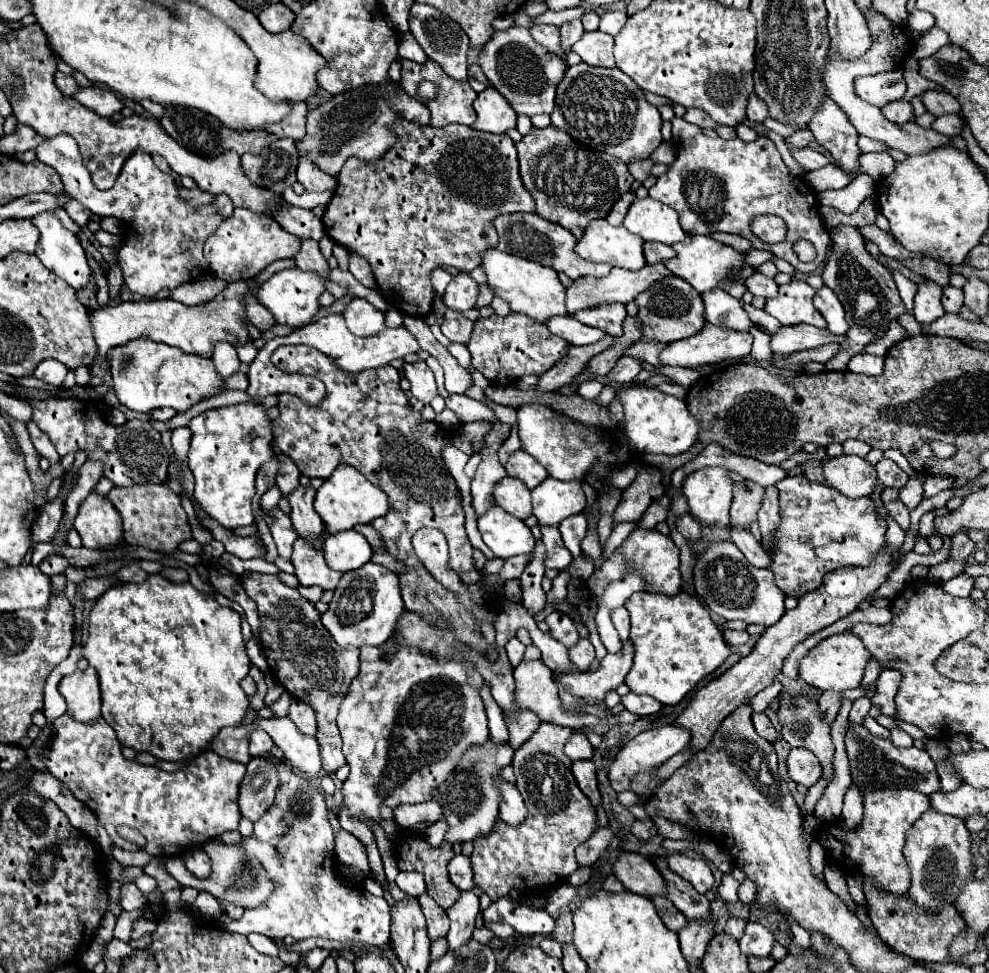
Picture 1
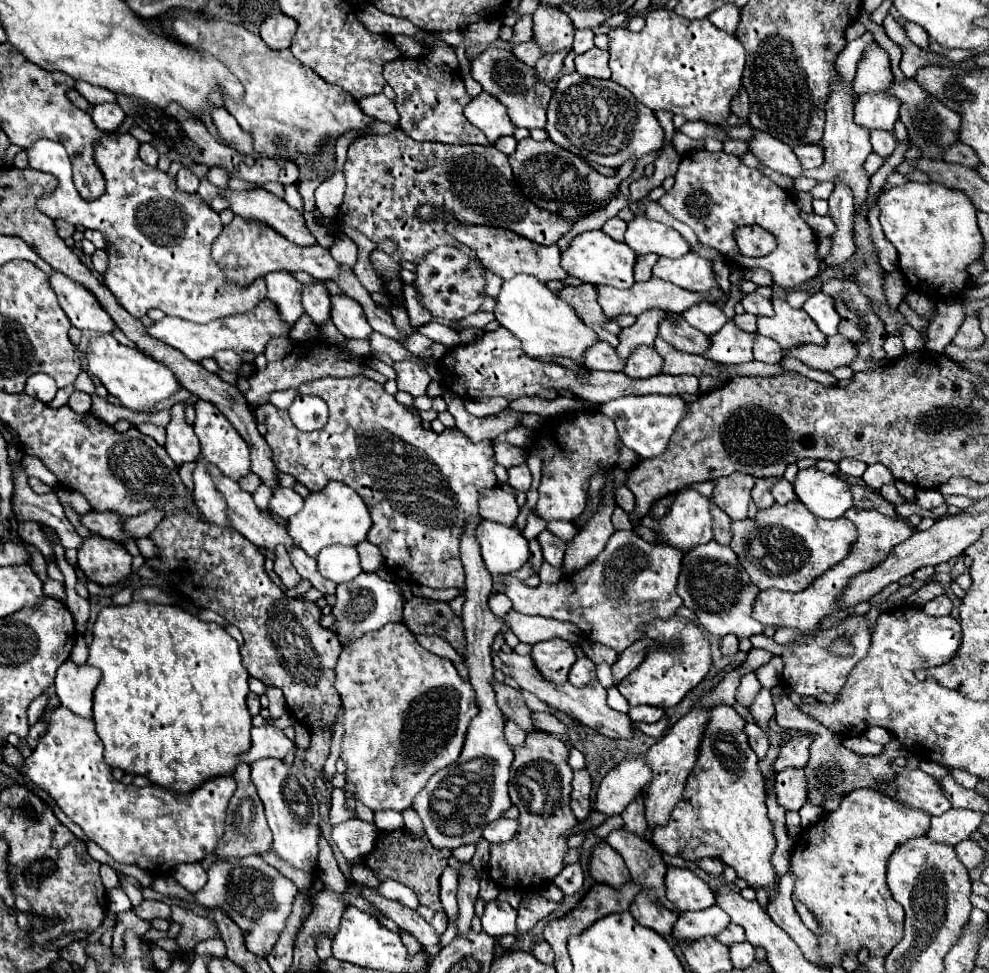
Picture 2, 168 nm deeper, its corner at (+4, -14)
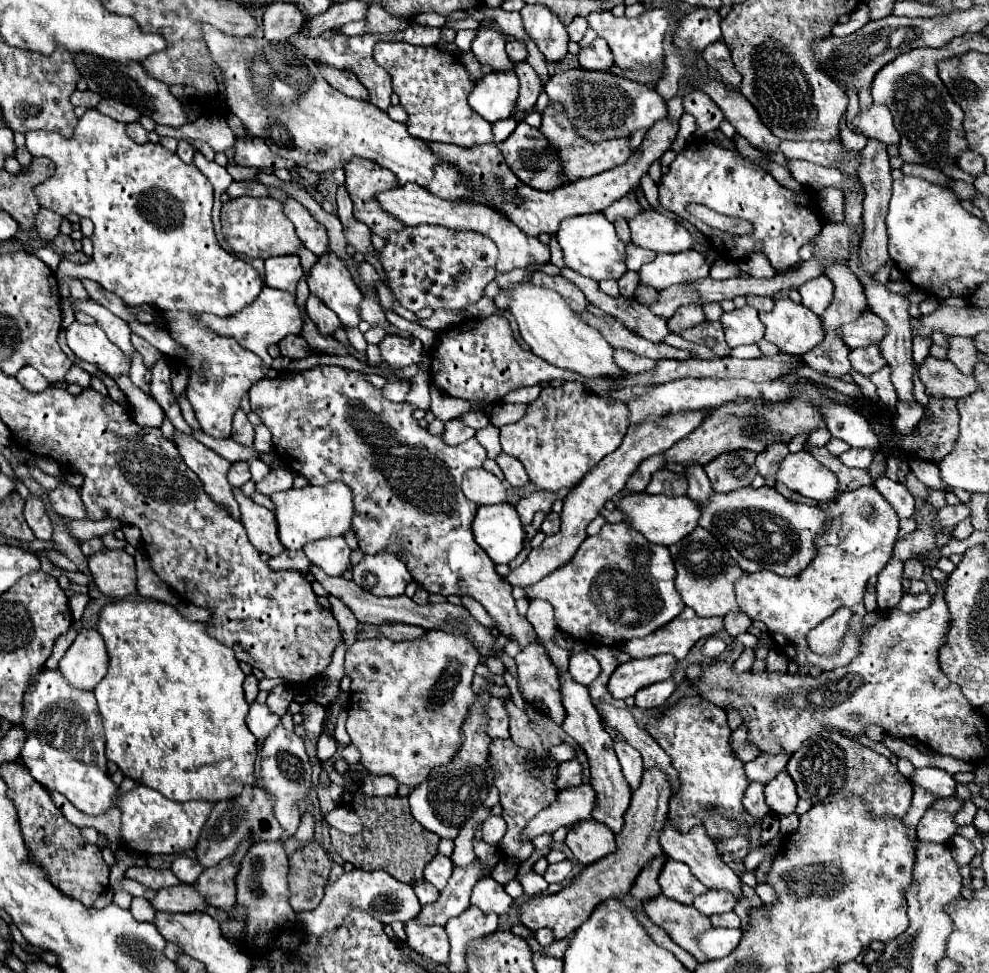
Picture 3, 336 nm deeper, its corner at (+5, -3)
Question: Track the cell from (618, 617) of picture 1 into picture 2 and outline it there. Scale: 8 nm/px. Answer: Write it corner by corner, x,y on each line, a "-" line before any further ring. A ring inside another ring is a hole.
633,530
615,532
605,550
583,570
571,574
567,580
555,584
539,584
529,588
515,578
505,582
505,594
513,602
513,610
521,614
537,614
561,622
575,624
587,640
605,644
615,652
623,652
627,646
643,638
643,628
655,618
671,618
683,604
675,592
677,576
681,568
681,552
663,546
649,544

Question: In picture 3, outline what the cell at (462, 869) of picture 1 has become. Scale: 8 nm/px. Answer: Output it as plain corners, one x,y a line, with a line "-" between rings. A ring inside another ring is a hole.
436,855
436,857
426,865
426,869
424,869
424,879
426,879
428,883
432,883
438,891
442,891
442,889
446,887
448,879
452,877
452,869
454,869
454,865
452,865
450,857

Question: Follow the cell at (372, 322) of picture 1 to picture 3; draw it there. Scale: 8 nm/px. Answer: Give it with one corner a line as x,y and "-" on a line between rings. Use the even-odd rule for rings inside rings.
328,253
322,255
310,271
308,287
324,301
326,307
330,307
340,317
342,325
358,327
362,321
360,303
364,295
338,257

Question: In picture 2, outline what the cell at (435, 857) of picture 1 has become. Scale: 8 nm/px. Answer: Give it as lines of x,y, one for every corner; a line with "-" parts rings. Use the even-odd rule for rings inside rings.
399,828
399,830
393,830
393,832
379,832
379,846
375,846
371,850
371,854
367,854
365,858
359,858
357,862
351,862
353,864
365,864
373,870
373,874
383,882
383,880
397,880
405,886
409,886
419,902
431,910
443,910
441,902
439,902
439,876
443,872
443,868
447,868
447,858
451,854
451,850
443,850
443,856
441,856
441,850
433,848
431,842
423,842
425,840
425,834
413,834
411,830
407,828

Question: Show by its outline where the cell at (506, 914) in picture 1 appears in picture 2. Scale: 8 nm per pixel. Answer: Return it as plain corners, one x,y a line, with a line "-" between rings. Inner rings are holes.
491,900
485,904
481,924
489,936
505,936
505,934
515,934
515,918
517,912
507,902

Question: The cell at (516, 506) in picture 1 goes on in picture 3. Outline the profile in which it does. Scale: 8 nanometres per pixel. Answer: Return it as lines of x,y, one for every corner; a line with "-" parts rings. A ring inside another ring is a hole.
470,469
462,481
462,491
476,505
506,503
506,487
502,481
486,469

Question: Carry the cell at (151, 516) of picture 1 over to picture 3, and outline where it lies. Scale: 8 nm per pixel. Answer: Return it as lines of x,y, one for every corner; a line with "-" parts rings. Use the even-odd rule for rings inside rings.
72,487
58,489
48,495
54,511
62,517
72,517
72,519
86,519
86,507
80,499
80,493

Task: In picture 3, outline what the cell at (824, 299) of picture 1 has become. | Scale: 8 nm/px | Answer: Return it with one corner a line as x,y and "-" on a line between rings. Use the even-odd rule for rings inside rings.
818,277
798,287
798,293
802,295
802,305
812,309
816,315
824,315
834,299
834,285
828,277

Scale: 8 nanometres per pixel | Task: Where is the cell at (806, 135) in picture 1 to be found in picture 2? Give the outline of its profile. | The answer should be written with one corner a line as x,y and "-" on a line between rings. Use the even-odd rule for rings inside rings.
819,144
797,146
793,152
805,170
813,170
813,168
819,168
823,164
823,148

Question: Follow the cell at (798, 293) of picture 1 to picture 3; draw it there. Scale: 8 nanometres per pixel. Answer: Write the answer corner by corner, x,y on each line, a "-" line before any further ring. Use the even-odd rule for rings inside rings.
788,297
774,299
774,309
760,313
760,321
766,325
764,337
778,345
780,351
810,351
824,339
822,321
802,303
794,303

